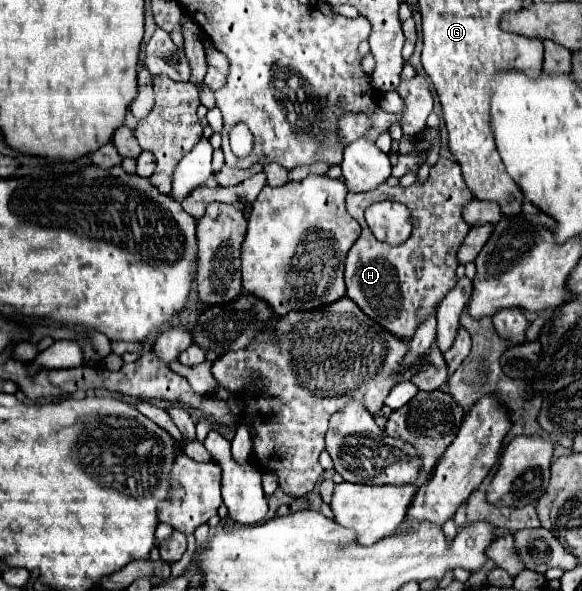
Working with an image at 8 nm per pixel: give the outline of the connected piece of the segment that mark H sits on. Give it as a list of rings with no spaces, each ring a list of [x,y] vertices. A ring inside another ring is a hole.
[[[439,160],[425,184],[411,184],[409,188],[381,184],[371,192],[349,192],[347,212],[361,224],[361,236],[351,246],[345,262],[347,296],[381,328],[401,340],[413,338],[419,324],[435,314],[439,302],[455,286],[457,276],[457,248],[467,236],[469,226],[463,222],[463,206],[473,200],[471,190],[465,186],[461,166],[453,160]],[[395,200],[411,210],[413,234],[405,244],[389,246],[375,240],[363,212],[373,202]]]

